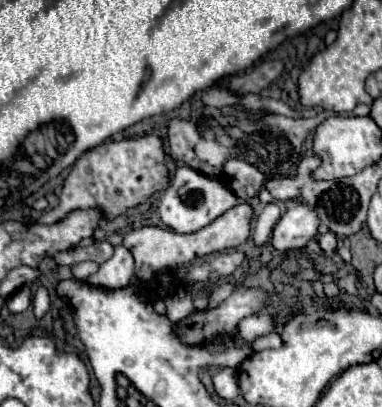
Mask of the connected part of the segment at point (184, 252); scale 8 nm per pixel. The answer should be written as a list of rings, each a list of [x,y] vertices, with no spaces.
[[[238,203],[234,209],[226,211],[222,217],[218,217],[218,221],[214,221],[206,229],[200,229],[190,235],[182,235],[172,229],[160,229],[160,227],[142,227],[142,229],[130,231],[124,237],[124,247],[130,249],[134,255],[135,276],[131,284],[135,287],[145,287],[142,285],[149,283],[158,271],[188,265],[198,257],[242,245],[250,235],[250,221],[252,221],[252,207],[248,203]]]

